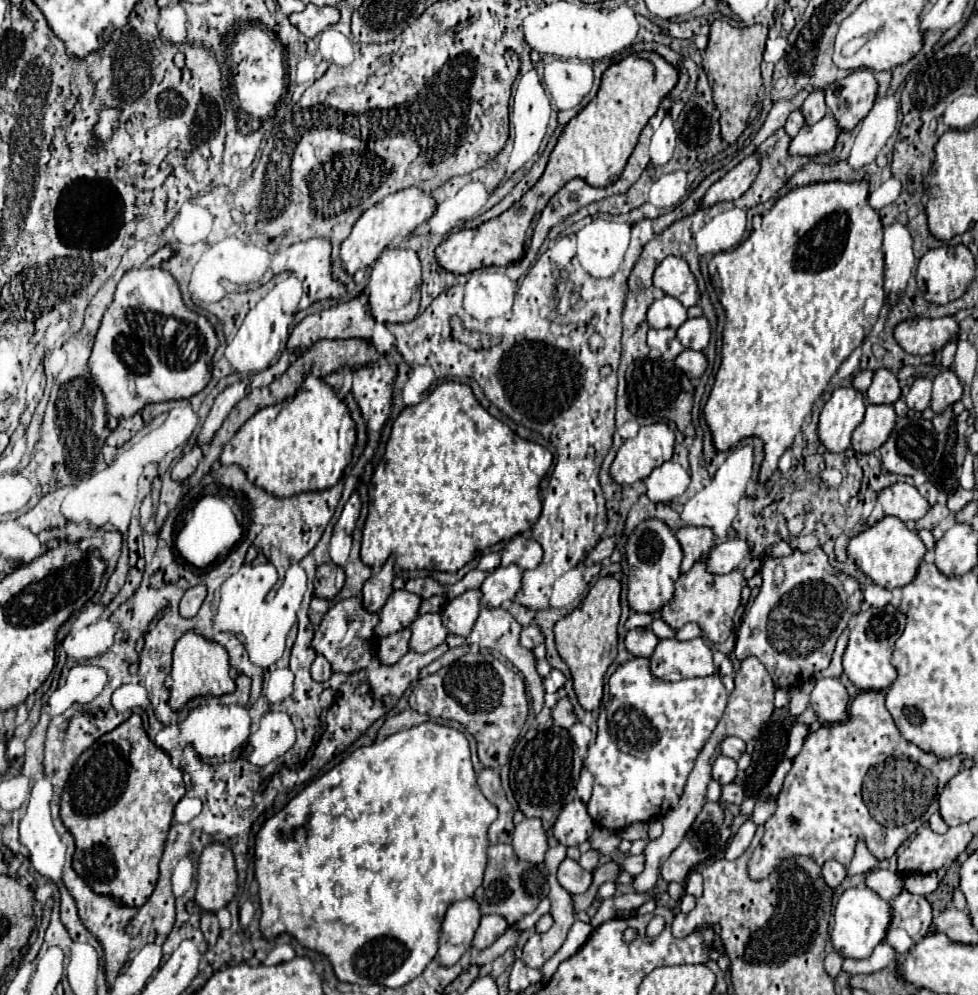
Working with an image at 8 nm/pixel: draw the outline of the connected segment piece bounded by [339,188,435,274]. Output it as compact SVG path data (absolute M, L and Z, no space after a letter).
M405 188L405 190L395 192L395 194L389 194L387 198L383 198L381 202L377 202L369 210L365 210L363 216L355 222L351 234L341 242L339 256L341 256L343 270L347 274L355 274L357 270L371 266L379 258L379 254L383 252L385 244L391 244L393 240L405 238L419 224L427 222L433 216L433 212L435 212L435 202L431 200L429 194L425 194L419 188Z

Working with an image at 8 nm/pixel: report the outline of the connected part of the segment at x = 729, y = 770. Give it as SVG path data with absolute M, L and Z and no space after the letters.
M717 756L713 764L713 780L717 780L719 784L729 784L733 782L735 774L737 774L737 762L727 756Z

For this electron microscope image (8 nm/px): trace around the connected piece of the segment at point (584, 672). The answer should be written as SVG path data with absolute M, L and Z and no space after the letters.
M613 576L599 578L589 594L581 600L581 604L561 618L553 632L555 632L555 648L561 660L569 666L573 678L573 690L577 694L579 704L585 710L597 710L603 696L603 676L611 662L617 656L617 624L619 624L619 592L621 584Z

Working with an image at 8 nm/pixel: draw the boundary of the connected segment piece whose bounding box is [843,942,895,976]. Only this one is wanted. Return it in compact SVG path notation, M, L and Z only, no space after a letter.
M881 942L873 954L865 960L855 960L855 958L847 958L843 960L843 970L849 972L851 976L855 974L871 974L871 972L877 972L877 970L883 970L887 968L895 958L895 950L887 944L887 942Z

